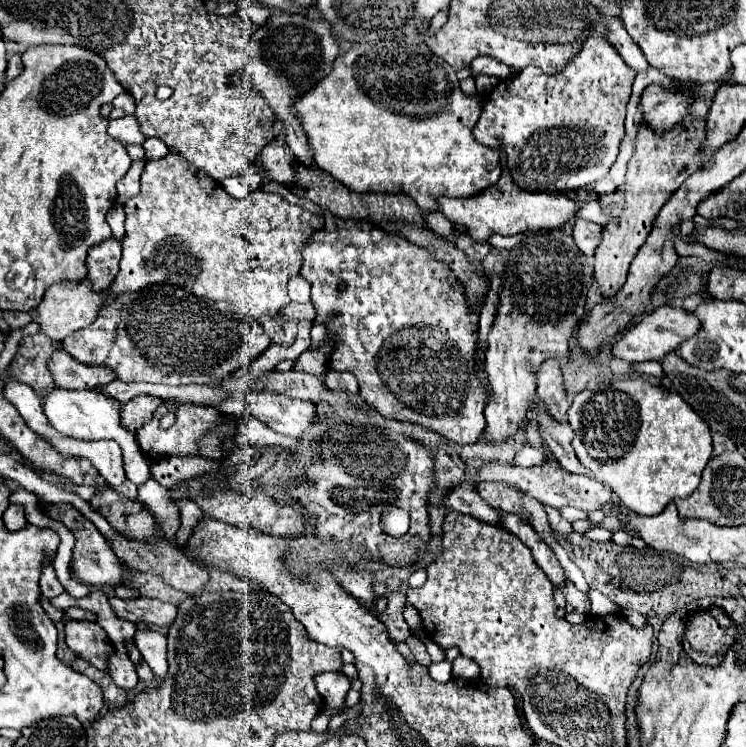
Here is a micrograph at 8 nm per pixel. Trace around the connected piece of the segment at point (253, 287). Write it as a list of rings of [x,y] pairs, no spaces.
[[[167,154],[161,160],[145,162],[141,176],[141,192],[127,200],[125,204],[125,238],[123,238],[123,256],[119,262],[119,272],[113,282],[101,290],[101,294],[93,294],[89,286],[85,286],[85,278],[77,282],[57,282],[51,286],[41,304],[35,310],[35,322],[41,324],[43,332],[61,342],[75,330],[89,326],[101,306],[113,302],[117,294],[137,292],[145,286],[165,284],[181,286],[199,298],[213,298],[215,302],[229,302],[235,310],[245,316],[273,316],[277,310],[289,304],[287,282],[289,278],[299,274],[301,268],[301,244],[303,240],[323,226],[323,216],[311,214],[299,206],[285,202],[277,194],[267,194],[263,190],[253,192],[251,198],[233,198],[229,196],[219,182],[209,178],[199,168],[191,166],[185,158],[177,154]]]

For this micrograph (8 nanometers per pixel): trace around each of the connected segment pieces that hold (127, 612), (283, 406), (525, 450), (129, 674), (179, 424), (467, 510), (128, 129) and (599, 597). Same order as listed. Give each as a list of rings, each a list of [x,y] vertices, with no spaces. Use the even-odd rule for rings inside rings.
[[[111,598],[109,600],[113,612],[121,620],[129,622],[147,622],[155,624],[161,628],[173,626],[173,618],[177,618],[177,606],[169,602],[161,602],[155,598],[137,598],[137,600],[119,600]]]
[[[247,394],[247,412],[271,430],[293,438],[303,438],[307,426],[319,422],[313,402],[295,400],[285,394]]]
[[[523,446],[513,458],[513,466],[537,466],[541,462],[545,462],[545,454],[539,454],[539,450],[533,450],[529,446]]]
[[[117,648],[111,656],[113,658],[109,658],[109,676],[113,678],[113,682],[121,690],[131,692],[137,686],[137,682],[139,682],[133,662],[129,660],[129,656],[127,656],[127,652],[123,648]]]
[[[161,404],[161,406],[155,410],[151,422],[147,422],[145,426],[141,426],[141,428],[137,430],[137,442],[139,442],[141,450],[147,454],[149,460],[155,460],[155,462],[157,462],[157,460],[163,460],[163,458],[171,458],[171,456],[201,456],[201,454],[199,454],[199,450],[201,450],[199,442],[201,442],[209,432],[213,432],[215,428],[219,428],[219,426],[223,426],[223,424],[229,422],[229,416],[223,414],[223,412],[219,412],[219,410],[213,408],[213,406],[183,404],[183,406],[177,406],[177,408],[175,408],[175,424],[173,424],[171,428],[163,430],[163,428],[159,426],[159,422],[161,422],[161,418],[163,418],[167,412],[169,412],[169,408],[167,408],[165,404]]]
[[[461,482],[461,486],[453,486],[453,490],[445,494],[445,506],[461,514],[469,514],[477,520],[499,524],[497,510],[491,510],[489,504],[477,494],[477,490],[469,482]]]
[[[127,114],[119,120],[109,120],[107,132],[125,144],[143,144],[145,142],[145,134],[141,134],[141,126],[137,126],[137,118],[133,114]]]
[[[589,588],[589,600],[591,600],[591,614],[593,616],[603,616],[603,614],[609,614],[609,612],[617,612],[617,606],[607,598],[603,596],[601,592]]]

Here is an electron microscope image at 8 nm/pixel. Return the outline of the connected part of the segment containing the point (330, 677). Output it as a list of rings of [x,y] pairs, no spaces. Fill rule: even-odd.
[[[321,672],[315,676],[315,688],[325,700],[325,704],[333,708],[341,708],[351,684],[349,678],[343,676],[341,672]]]

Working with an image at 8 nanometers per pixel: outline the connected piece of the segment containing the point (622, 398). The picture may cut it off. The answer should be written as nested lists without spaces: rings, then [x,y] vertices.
[[[641,378],[611,380],[595,390],[579,392],[569,408],[569,424],[575,430],[573,448],[579,460],[607,484],[629,510],[641,516],[655,516],[675,498],[693,494],[713,452],[713,438],[707,422],[701,420],[677,392],[663,390]]]

